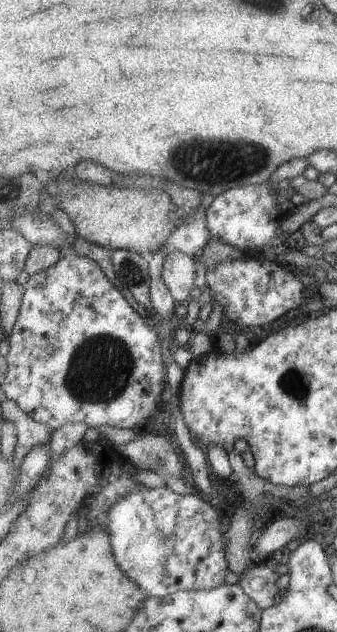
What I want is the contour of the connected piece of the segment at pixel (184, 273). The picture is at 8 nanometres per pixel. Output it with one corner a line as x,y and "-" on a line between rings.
174,250
163,263
163,283
169,287
178,304
187,303
193,287
197,285
197,258
198,255

